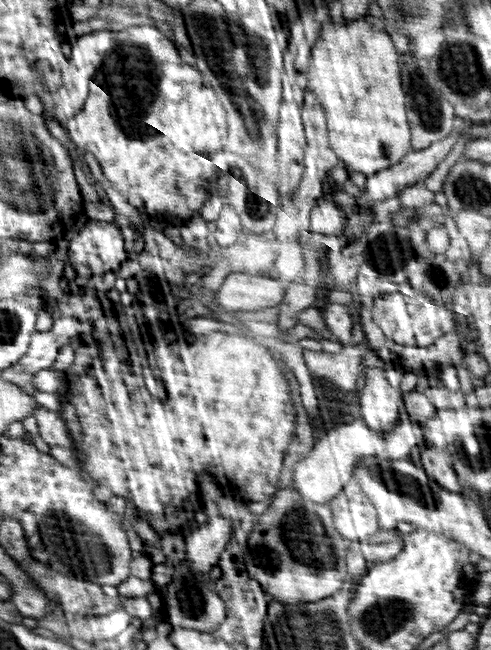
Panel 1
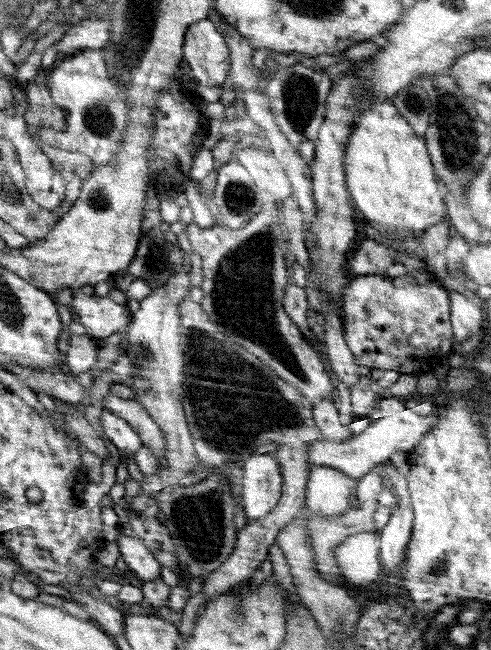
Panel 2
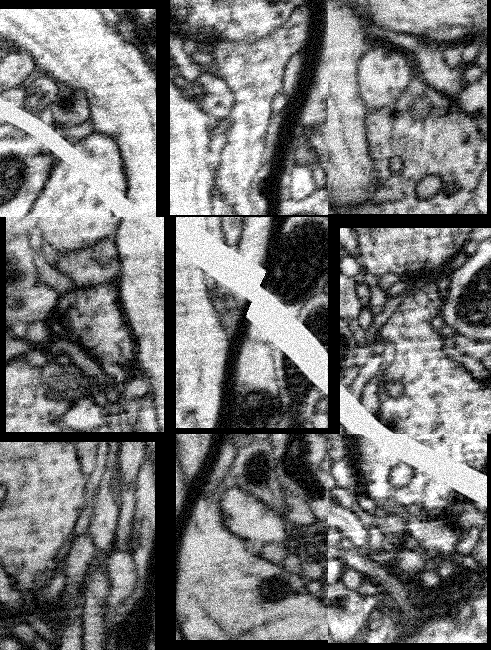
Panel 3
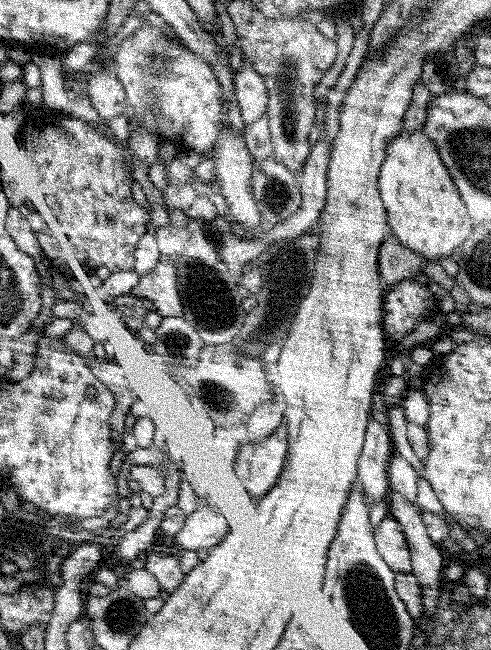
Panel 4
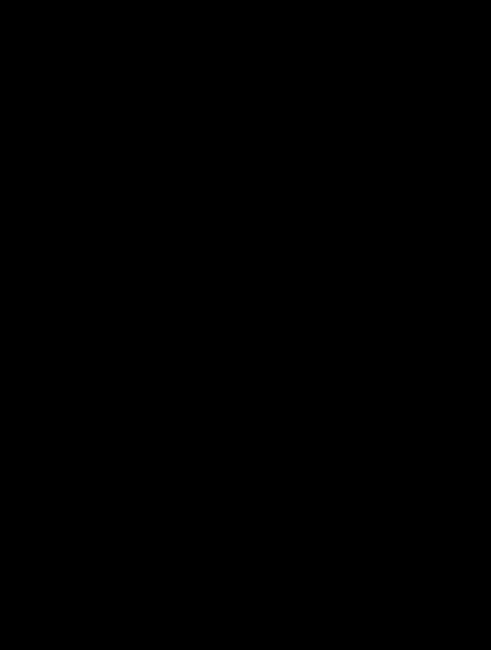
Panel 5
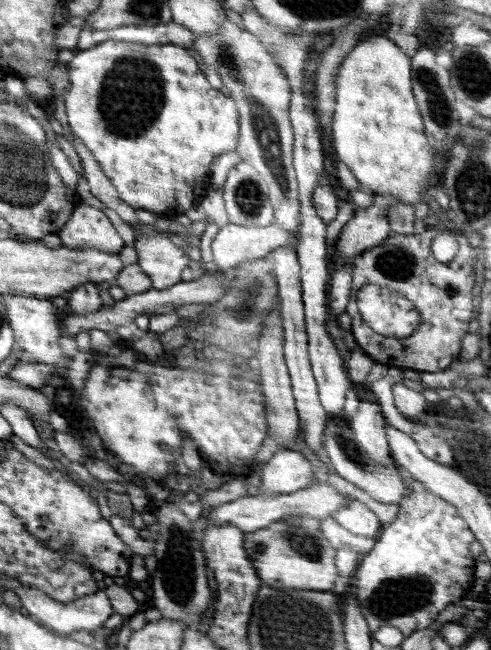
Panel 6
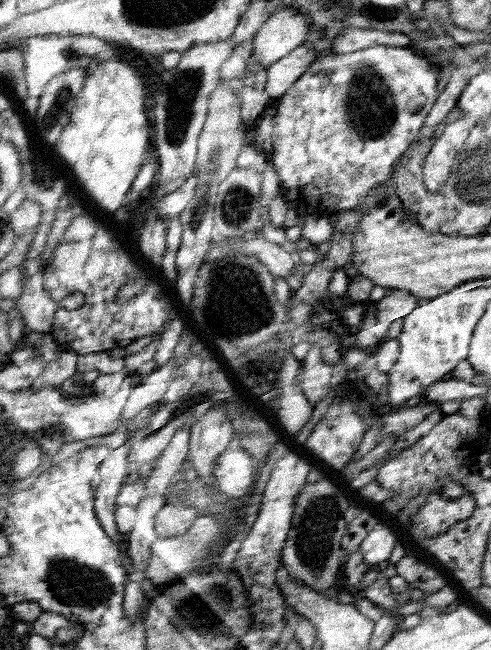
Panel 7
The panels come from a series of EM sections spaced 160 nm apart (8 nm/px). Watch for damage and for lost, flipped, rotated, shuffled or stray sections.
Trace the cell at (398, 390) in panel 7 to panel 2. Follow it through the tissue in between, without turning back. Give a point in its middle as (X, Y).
(27, 323)

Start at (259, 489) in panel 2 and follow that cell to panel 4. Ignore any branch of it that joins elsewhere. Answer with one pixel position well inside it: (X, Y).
(207, 528)

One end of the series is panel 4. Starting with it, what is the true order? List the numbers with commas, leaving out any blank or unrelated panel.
4, 3, 2, 7, 6, 1

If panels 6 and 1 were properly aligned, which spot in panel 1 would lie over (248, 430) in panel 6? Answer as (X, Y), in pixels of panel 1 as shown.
(259, 436)

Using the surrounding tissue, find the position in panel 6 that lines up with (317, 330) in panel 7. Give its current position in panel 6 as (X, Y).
(173, 324)

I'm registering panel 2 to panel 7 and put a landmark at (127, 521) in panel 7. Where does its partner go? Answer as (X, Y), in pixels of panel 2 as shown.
(376, 522)

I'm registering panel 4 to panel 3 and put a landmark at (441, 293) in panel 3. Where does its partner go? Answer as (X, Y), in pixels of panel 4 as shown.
(53, 291)

